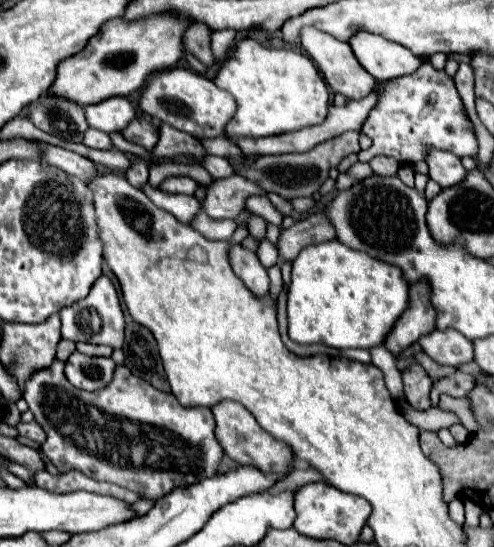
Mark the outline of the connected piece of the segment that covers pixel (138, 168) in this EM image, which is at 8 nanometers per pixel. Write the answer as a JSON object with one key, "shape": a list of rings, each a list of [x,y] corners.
{"shape":[[[146,160],[132,164],[132,168],[126,172],[126,180],[128,180],[132,186],[136,186],[136,188],[142,190],[144,184],[146,184]]]}

